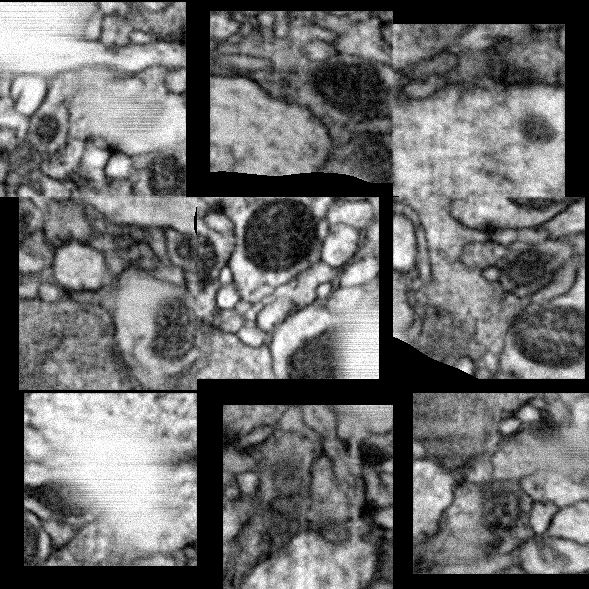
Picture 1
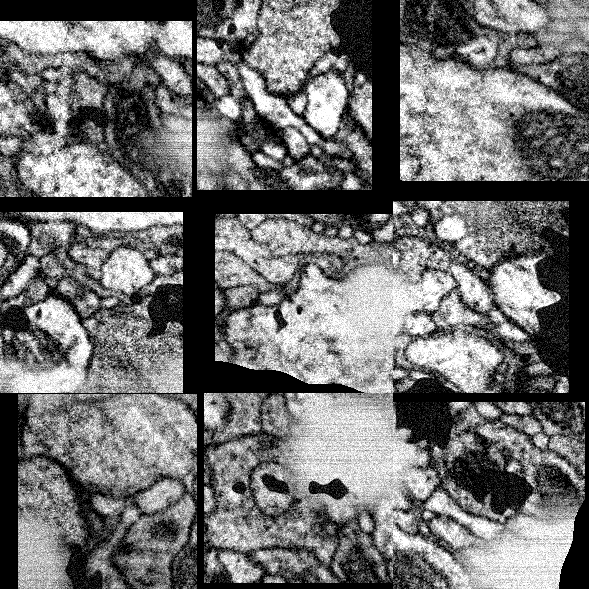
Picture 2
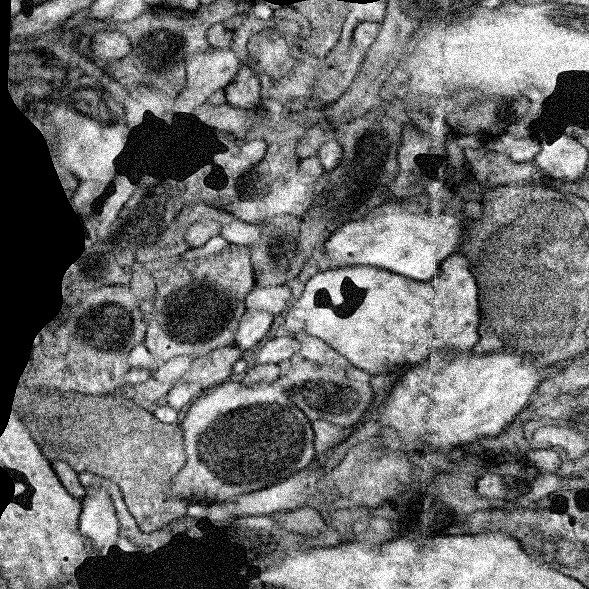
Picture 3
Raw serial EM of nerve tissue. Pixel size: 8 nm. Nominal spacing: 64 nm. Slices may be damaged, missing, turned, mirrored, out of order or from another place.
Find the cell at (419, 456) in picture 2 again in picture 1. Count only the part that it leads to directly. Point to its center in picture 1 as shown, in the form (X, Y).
(360, 214)

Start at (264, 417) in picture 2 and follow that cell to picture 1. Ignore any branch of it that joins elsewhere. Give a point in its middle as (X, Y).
(116, 33)

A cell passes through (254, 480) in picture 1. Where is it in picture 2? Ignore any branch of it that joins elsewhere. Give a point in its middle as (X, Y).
(174, 122)

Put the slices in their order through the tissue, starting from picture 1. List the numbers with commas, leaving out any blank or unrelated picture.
1, 3, 2

